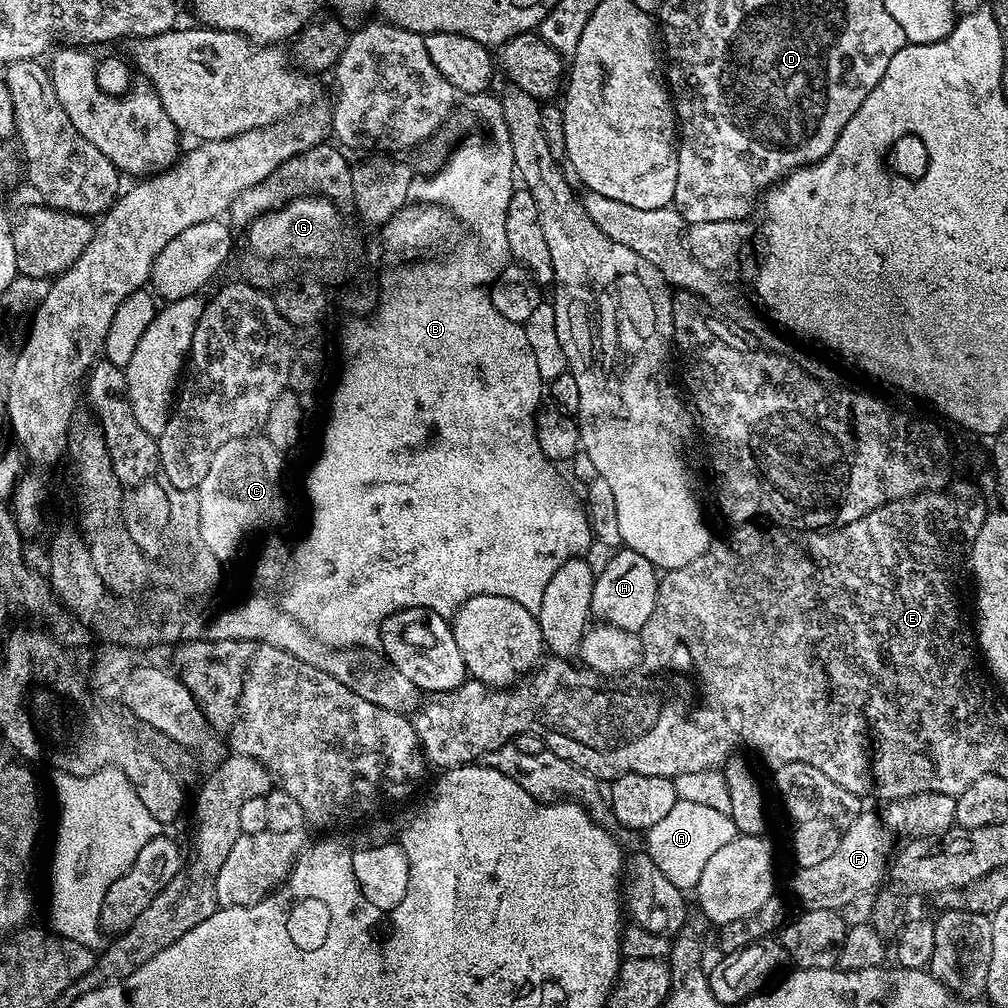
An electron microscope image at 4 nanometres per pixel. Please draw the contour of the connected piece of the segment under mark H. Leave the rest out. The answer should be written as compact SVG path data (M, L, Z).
M621 547L613 551L612 556L595 573L593 582L593 598L590 600L591 615L601 624L626 632L639 633L646 626L646 618L654 614L656 591L660 585L658 569L642 554Z

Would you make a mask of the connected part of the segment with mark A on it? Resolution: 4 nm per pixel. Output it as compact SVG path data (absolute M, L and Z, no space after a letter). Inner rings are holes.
M677 799L673 808L666 813L666 818L646 829L646 851L654 866L658 866L658 870L662 870L662 874L666 874L666 878L670 878L680 892L688 894L698 886L698 878L702 878L706 862L710 862L712 855L722 850L722 846L726 846L726 842L737 835L734 822L728 814L701 803Z

